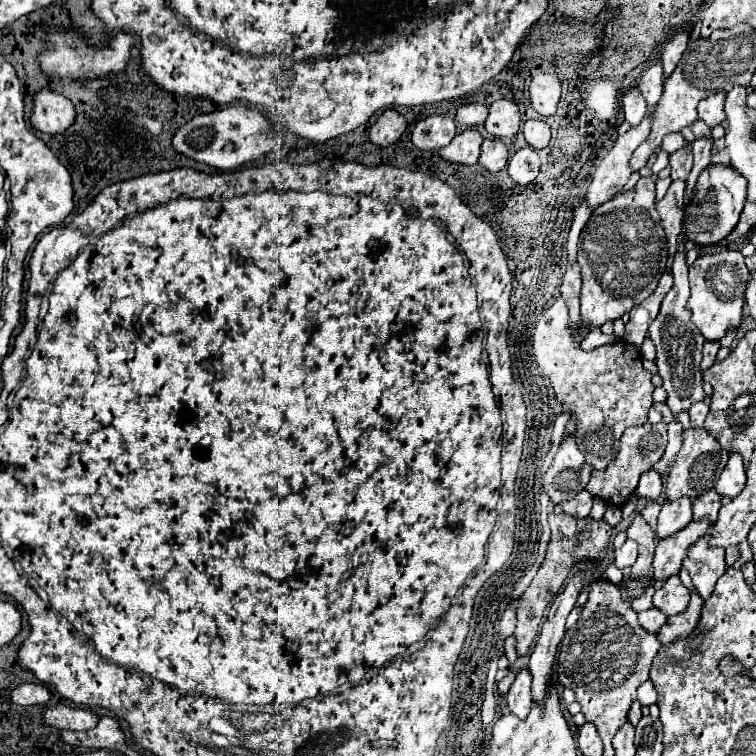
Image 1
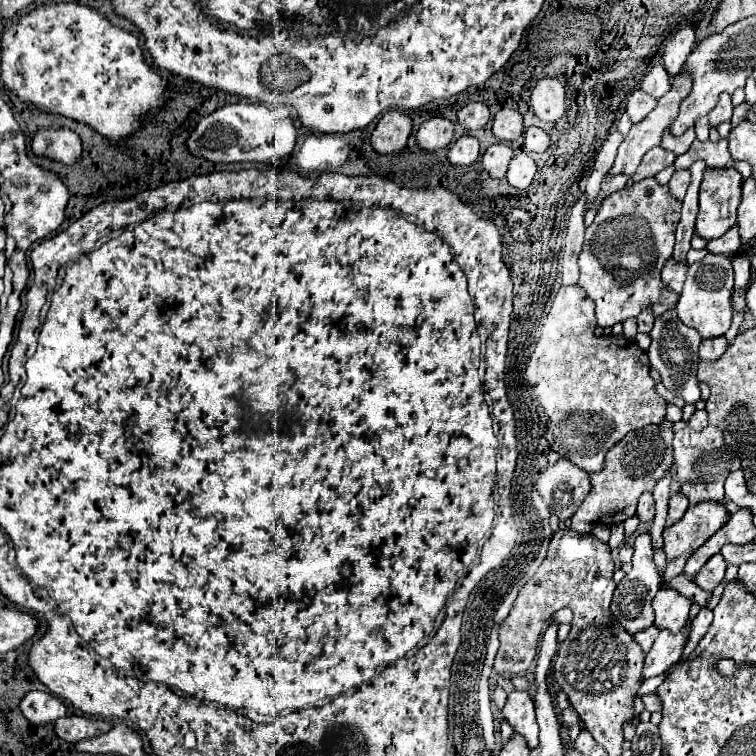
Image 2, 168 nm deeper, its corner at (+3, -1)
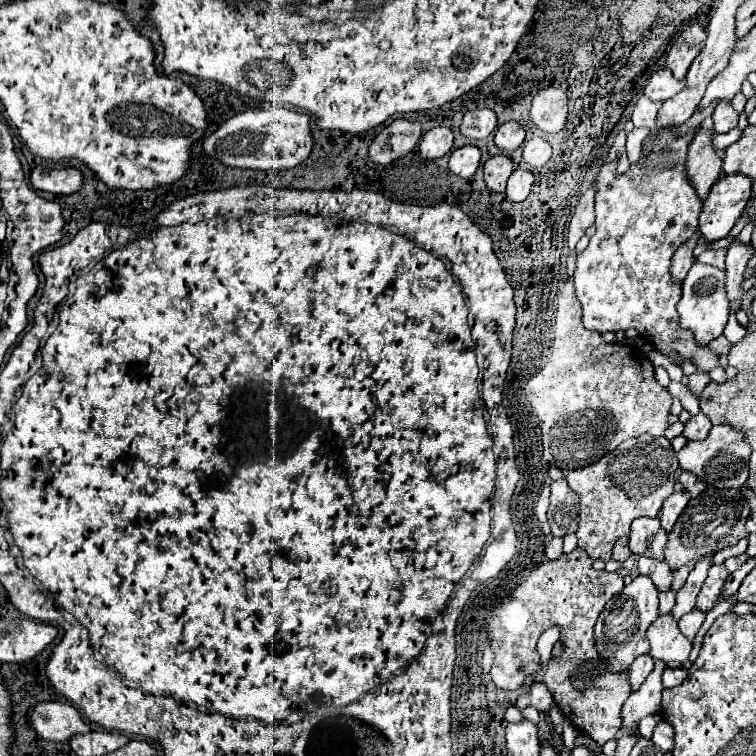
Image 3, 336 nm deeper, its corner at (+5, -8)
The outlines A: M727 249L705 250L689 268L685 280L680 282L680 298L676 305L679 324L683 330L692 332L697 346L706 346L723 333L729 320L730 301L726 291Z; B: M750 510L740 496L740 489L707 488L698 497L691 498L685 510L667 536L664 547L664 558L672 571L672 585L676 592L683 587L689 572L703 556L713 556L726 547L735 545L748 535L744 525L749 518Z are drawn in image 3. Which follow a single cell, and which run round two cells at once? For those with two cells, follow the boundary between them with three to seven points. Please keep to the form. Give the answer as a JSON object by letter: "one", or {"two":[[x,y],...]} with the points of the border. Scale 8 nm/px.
{"A":{"two":[[695,261],[698,260],[724,269]]},"B":"one"}

